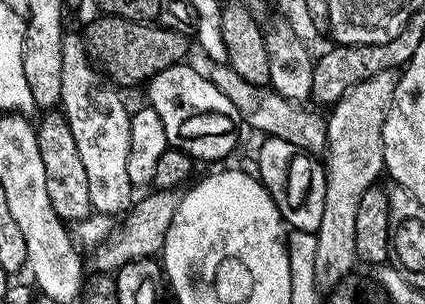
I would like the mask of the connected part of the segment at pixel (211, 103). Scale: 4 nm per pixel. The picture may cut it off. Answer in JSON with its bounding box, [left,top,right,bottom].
[146,62,238,163]

